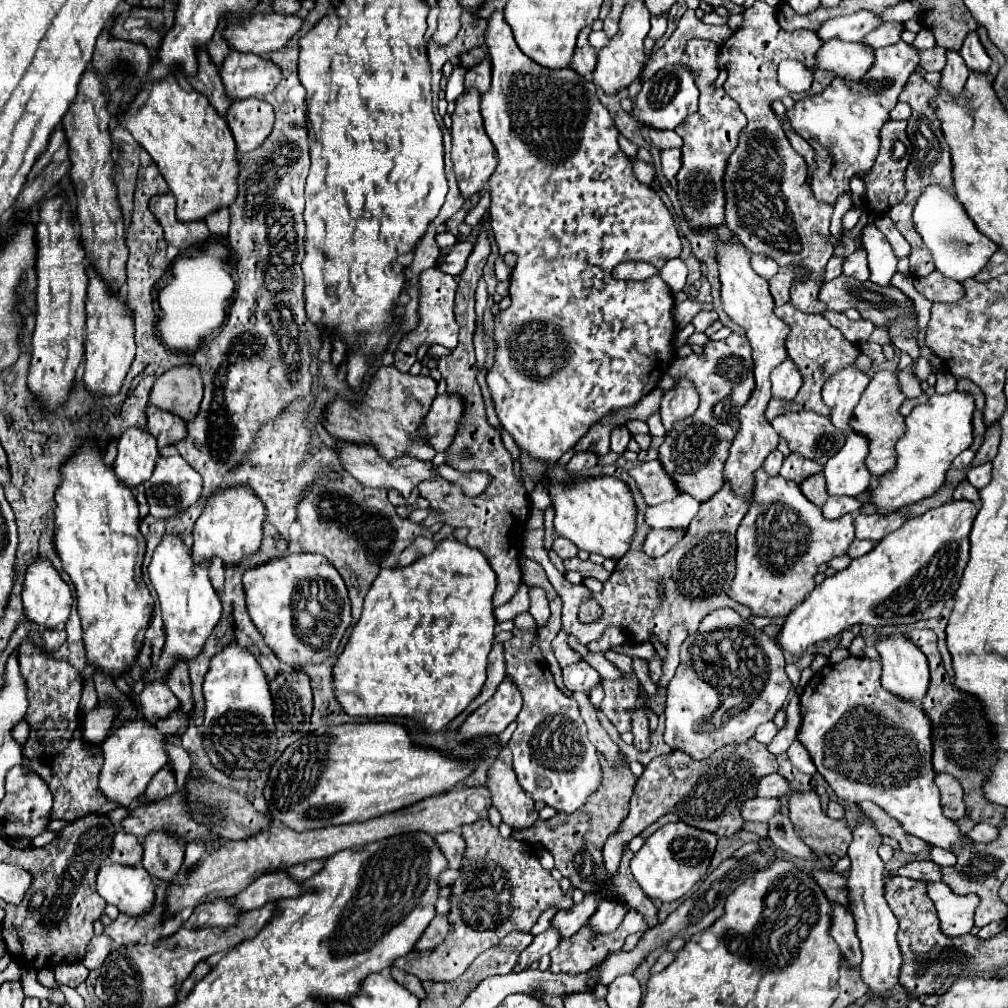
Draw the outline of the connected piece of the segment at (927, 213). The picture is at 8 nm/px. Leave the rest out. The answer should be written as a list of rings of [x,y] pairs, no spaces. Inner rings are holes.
[[[930,185],[930,189],[922,193],[922,197],[914,207],[914,223],[924,239],[924,245],[932,253],[936,269],[944,277],[960,283],[974,277],[998,249],[994,241],[990,241],[976,229],[974,221],[966,215],[964,207],[958,203],[954,193],[948,193],[940,185]]]

